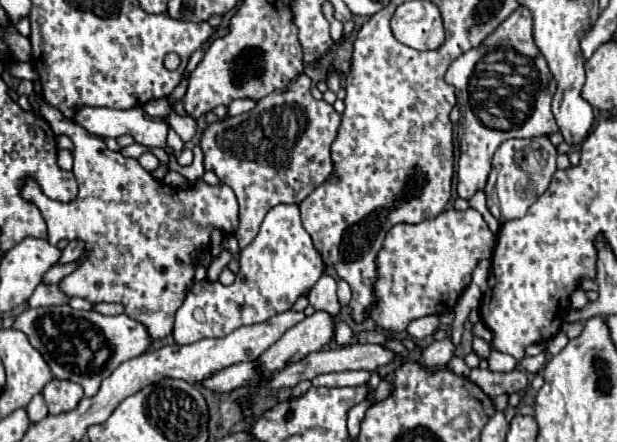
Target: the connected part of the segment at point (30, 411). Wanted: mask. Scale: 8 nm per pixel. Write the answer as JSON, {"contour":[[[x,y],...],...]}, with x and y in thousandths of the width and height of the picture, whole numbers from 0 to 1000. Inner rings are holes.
{"contour":[[[60,891],[47,919],[44,919],[44,941],[47,941],[47,955],[50,959],[60,959],[66,955],[73,941],[76,941],[76,919],[73,919],[73,905],[70,905],[70,891]]]}

